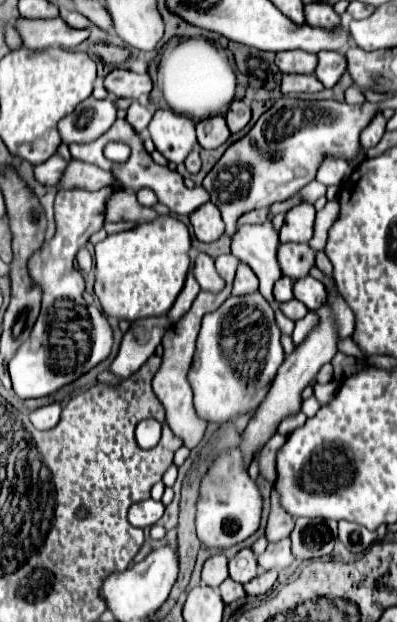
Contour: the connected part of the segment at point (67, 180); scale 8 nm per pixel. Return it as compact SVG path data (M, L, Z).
M72 160L68 164L68 172L64 172L64 180L60 182L60 188L86 188L86 190L122 190L118 180L112 172L104 172L92 164L84 164L80 160Z

